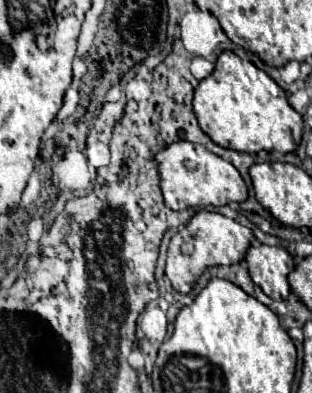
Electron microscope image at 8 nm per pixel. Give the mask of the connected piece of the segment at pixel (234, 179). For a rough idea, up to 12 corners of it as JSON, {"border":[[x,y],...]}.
{"border":[[199,143],[155,157],[167,207],[247,199],[239,171]]}

